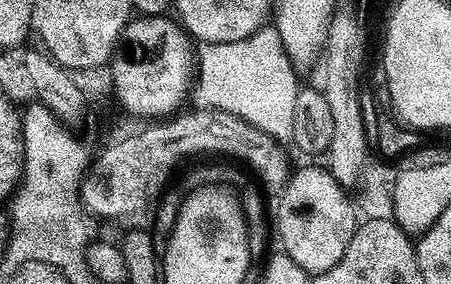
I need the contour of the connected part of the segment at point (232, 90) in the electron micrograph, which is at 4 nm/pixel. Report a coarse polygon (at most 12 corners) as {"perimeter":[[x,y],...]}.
{"perimeter":[[273,26],[197,52],[202,107],[291,140],[297,69]]}

